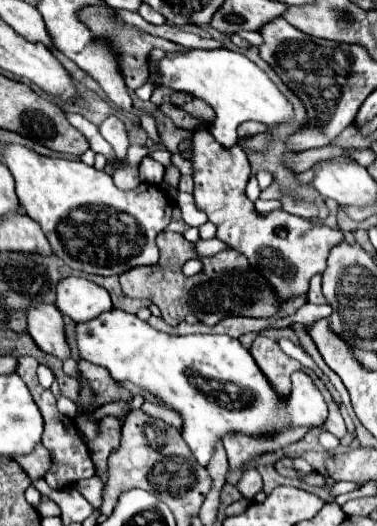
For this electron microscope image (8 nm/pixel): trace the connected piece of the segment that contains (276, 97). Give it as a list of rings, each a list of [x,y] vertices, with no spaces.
[[[225,47],[215,50],[192,50],[189,53],[167,53],[161,63],[159,72],[150,74],[149,81],[137,89],[137,97],[147,101],[153,91],[153,83],[160,78],[160,84],[174,91],[191,93],[203,101],[207,101],[215,109],[216,120],[210,132],[223,147],[237,145],[237,125],[243,121],[259,121],[265,125],[285,125],[293,119],[291,101],[279,91],[279,87],[267,77],[263,69],[259,69],[253,61],[249,61],[243,53],[229,51]]]

